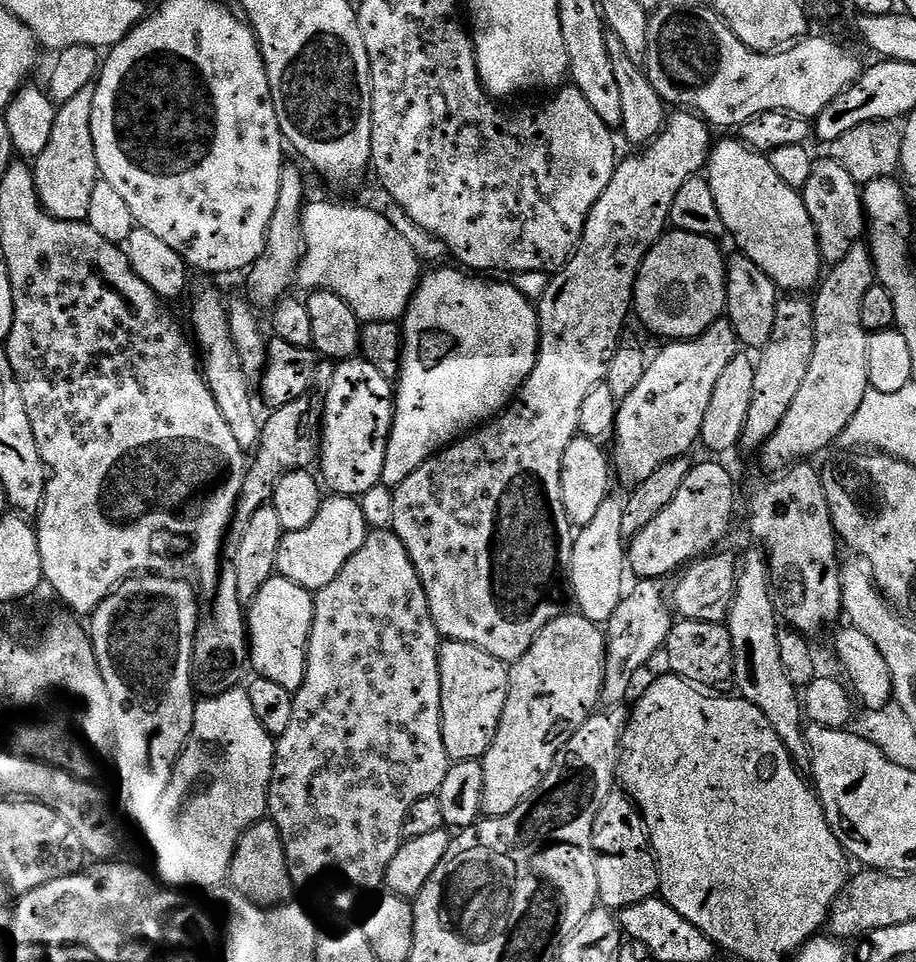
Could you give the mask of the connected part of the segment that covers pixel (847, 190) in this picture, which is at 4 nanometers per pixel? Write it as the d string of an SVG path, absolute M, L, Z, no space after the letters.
M822 158L816 160L813 172L810 174L806 186L802 189L804 205L810 214L810 222L814 222L814 230L818 238L818 250L820 251L821 261L825 265L840 264L852 252L852 247L856 243L861 243L862 237L866 232L866 217L864 214L864 197L862 195L861 185L854 182L854 178L850 178L850 174L846 174L846 170L842 170L842 166L838 166L838 162L831 158Z

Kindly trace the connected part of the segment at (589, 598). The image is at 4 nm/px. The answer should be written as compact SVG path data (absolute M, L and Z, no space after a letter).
M607 498L598 507L598 514L590 523L575 533L572 541L572 557L568 563L568 577L572 580L571 599L577 604L579 615L590 622L604 626L618 610L626 595L626 538L622 534L624 500Z

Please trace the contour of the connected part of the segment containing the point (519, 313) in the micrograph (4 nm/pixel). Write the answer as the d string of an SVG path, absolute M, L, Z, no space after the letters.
M436 268L432 273L421 275L420 285L412 296L410 306L402 317L404 334L404 349L400 359L400 374L394 381L394 411L392 413L392 432L388 436L386 446L386 462L382 466L382 481L389 489L397 488L405 478L410 478L422 462L426 462L441 448L460 439L461 436L473 431L477 426L497 417L505 408L511 405L520 387L526 382L530 370L536 365L536 355L540 349L540 317L535 303L532 304L512 284L499 284L499 279L485 278L480 274L469 274L456 268Z

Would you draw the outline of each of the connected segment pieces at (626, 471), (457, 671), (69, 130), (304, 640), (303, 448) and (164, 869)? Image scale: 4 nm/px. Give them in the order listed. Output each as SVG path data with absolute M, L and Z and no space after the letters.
M727 318L715 320L708 329L693 340L677 340L663 345L657 356L653 355L648 361L638 386L626 394L626 398L619 401L616 409L614 425L614 441L616 440L616 460L614 456L614 472L627 486L642 483L658 466L670 462L679 456L688 456L692 447L697 447L702 421L706 418L706 410L710 410L710 397L714 395L714 385L722 370L730 364L741 351L742 345L734 326Z
M444 640L440 645L440 677L442 678L442 738L446 746L449 761L479 761L490 750L496 737L496 731L502 718L502 710L506 706L508 693L508 669L505 661L486 654L473 644Z
M95 87L74 94L70 102L59 105L54 118L54 130L50 130L50 142L40 156L35 157L36 189L40 204L56 220L87 221L90 214L90 197L94 194L96 181L101 179L100 167L94 154L94 134L92 133L92 115L94 114Z
M273 574L247 605L246 619L250 664L255 675L270 678L270 682L278 682L278 686L286 686L294 694L306 678L308 643L314 622L313 593L298 586L298 582L290 582L290 578Z
M299 396L297 400L290 400L285 404L279 405L275 409L276 412L268 421L259 429L260 445L256 448L256 457L251 457L250 463L247 465L244 481L242 482L242 490L240 491L240 500L260 500L256 502L268 502L272 499L272 491L276 488L276 482L280 479L285 470L308 470L317 463L318 460L318 444L314 439L314 429L318 424L318 408L311 404L308 396Z
M243 687L231 688L229 692L223 692L220 696L205 696L197 703L194 714L194 726L188 739L188 744L176 764L174 774L170 778L170 786L166 788L166 794L162 794L162 802L158 802L158 811L154 818L150 818L148 824L143 825L142 832L148 839L148 848L152 851L152 864L155 875L161 884L173 890L188 890L184 888L202 888L209 890L223 885L229 879L232 870L232 859L235 857L239 840L249 827L265 819L268 810L268 798L272 790L272 771L276 765L276 745L277 741L265 730L262 722L258 720L258 714L254 712L247 691Z

